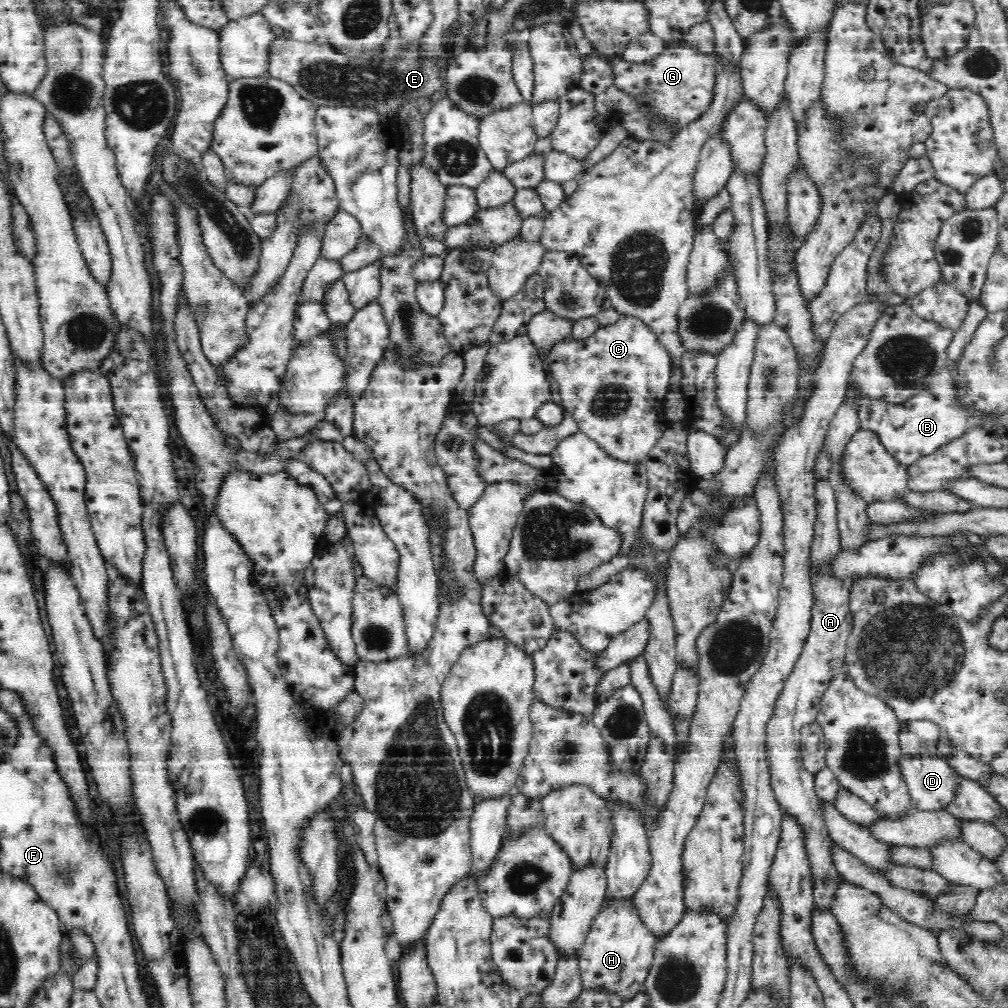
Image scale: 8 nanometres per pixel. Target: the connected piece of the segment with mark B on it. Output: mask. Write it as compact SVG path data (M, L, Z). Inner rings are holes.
M978 301L969 303L969 312L962 330L954 333L954 338L948 348L948 362L942 370L927 379L928 388L912 396L902 404L886 404L872 402L864 396L860 402L860 429L868 429L877 434L886 453L902 467L910 467L918 458L930 454L951 438L963 433L970 425L980 423L975 414L969 414L961 409L953 400L953 360L960 356L962 347L972 338L979 324L988 316L988 309Z

